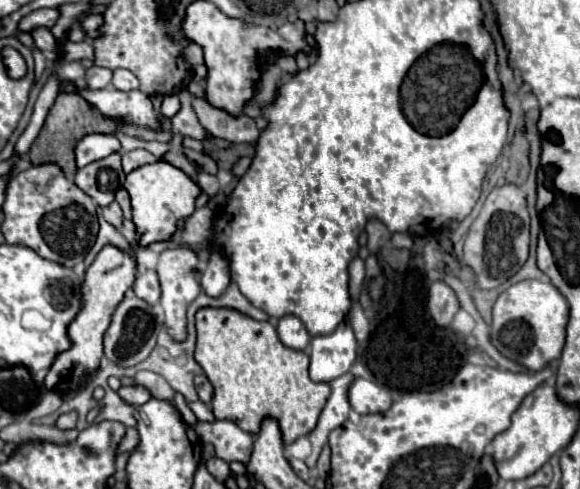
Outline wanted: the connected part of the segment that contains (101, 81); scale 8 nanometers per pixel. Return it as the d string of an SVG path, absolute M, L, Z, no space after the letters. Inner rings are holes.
M95 65L91 69L87 69L87 75L85 75L85 81L87 81L89 89L105 89L105 87L111 85L111 79L113 79L111 69L95 67Z

